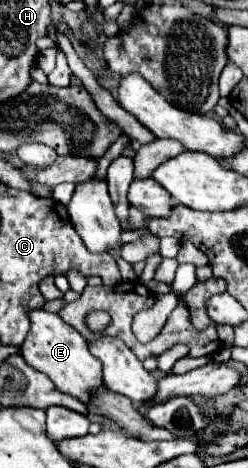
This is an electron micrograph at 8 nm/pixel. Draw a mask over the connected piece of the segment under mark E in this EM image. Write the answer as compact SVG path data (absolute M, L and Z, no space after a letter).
M30 309L28 319L30 319L30 331L20 347L20 353L26 359L26 363L46 373L60 391L74 395L82 403L86 403L90 391L102 385L102 363L98 363L98 359L92 357L84 337L74 327L64 323L58 313L48 313L44 309Z

